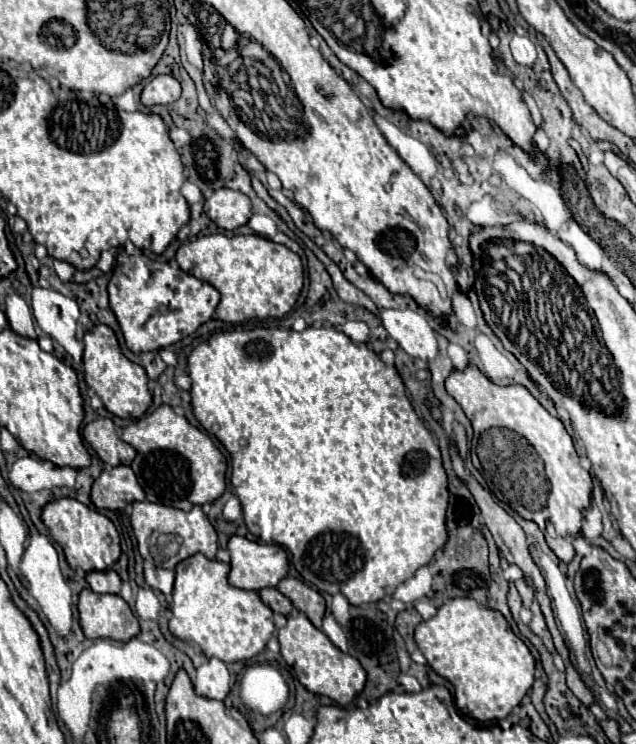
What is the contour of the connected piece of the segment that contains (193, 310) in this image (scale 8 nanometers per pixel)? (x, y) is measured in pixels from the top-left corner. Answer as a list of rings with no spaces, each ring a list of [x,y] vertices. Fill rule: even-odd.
[[[118,253],[112,279],[108,283],[110,307],[122,327],[126,347],[132,353],[146,353],[170,347],[210,321],[220,303],[220,293],[206,281],[174,269],[168,263],[152,261],[146,255]]]

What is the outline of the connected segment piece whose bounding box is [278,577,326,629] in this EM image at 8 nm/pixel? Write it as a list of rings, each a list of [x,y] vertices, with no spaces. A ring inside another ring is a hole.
[[[288,577],[288,579],[282,579],[280,585],[278,585],[278,591],[284,593],[298,611],[306,613],[306,617],[312,621],[314,627],[322,627],[322,617],[324,617],[324,611],[326,611],[326,603],[324,603],[324,597],[314,591],[312,587],[304,585],[302,581],[294,579],[294,577]]]

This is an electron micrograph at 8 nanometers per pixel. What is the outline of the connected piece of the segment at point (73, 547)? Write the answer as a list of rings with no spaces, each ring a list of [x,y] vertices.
[[[64,497],[48,503],[46,509],[42,511],[42,521],[50,529],[50,535],[54,537],[54,541],[64,549],[66,561],[72,569],[82,569],[84,573],[106,571],[106,569],[112,569],[122,555],[120,535],[114,523],[106,515],[88,509],[76,499]]]

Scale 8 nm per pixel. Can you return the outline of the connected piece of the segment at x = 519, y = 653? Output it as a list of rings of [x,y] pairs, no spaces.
[[[458,597],[442,605],[432,619],[416,627],[414,639],[428,665],[454,685],[454,701],[462,715],[476,721],[508,717],[534,683],[536,661],[526,643],[510,629],[500,611],[480,605],[470,597]]]

